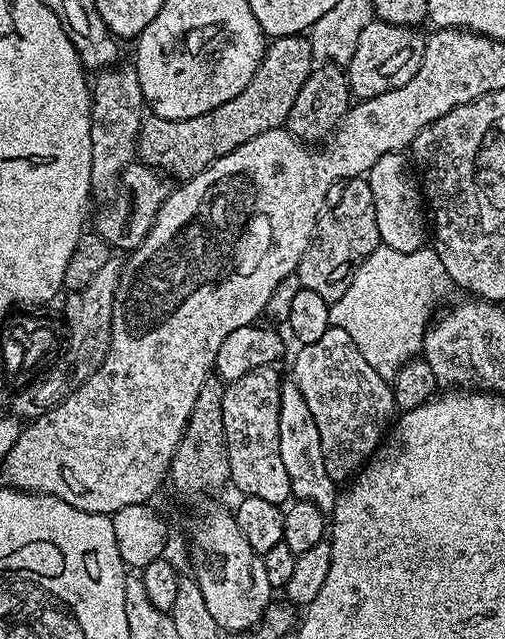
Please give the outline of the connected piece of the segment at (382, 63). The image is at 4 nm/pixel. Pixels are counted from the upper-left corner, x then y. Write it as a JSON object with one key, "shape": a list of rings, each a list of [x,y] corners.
{"shape":[[[373,21],[360,32],[360,44],[356,44],[356,52],[352,52],[350,65],[345,67],[346,80],[350,84],[351,95],[361,100],[380,96],[392,88],[400,88],[416,76],[420,64],[424,60],[424,48],[427,35],[413,26],[397,26],[387,22]]]}

